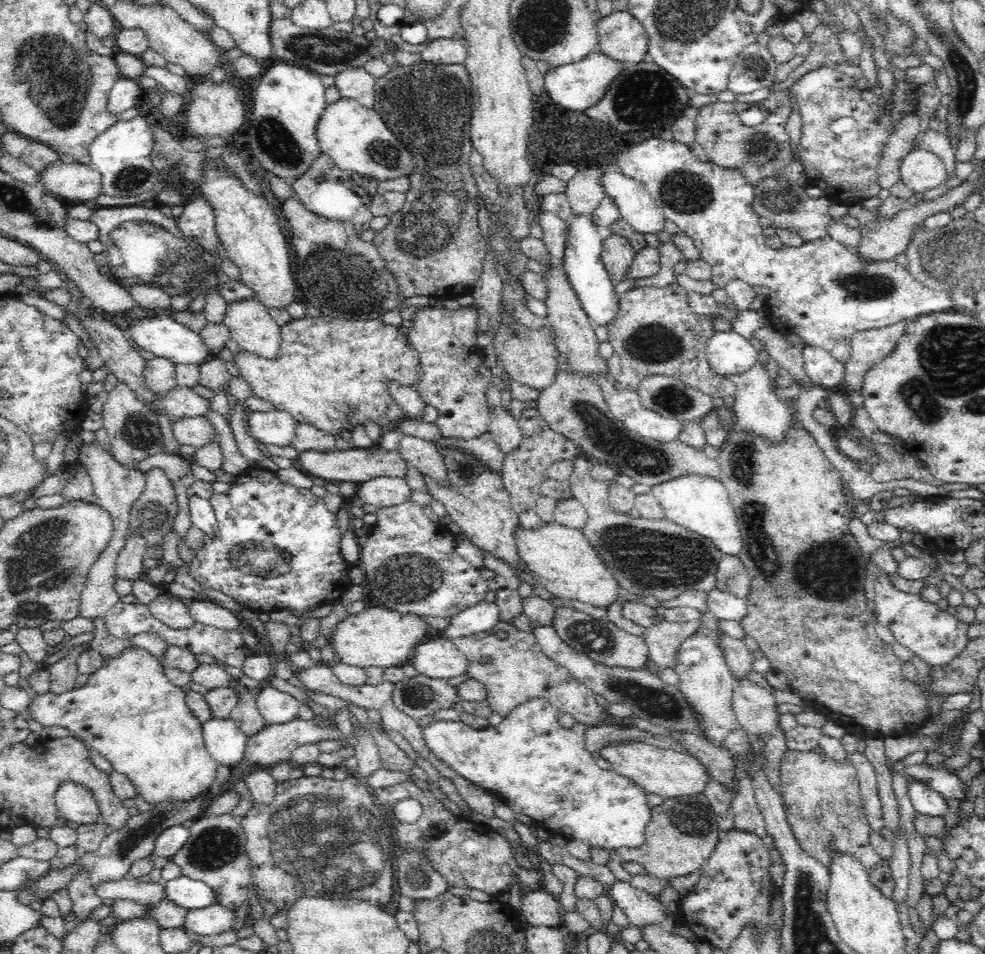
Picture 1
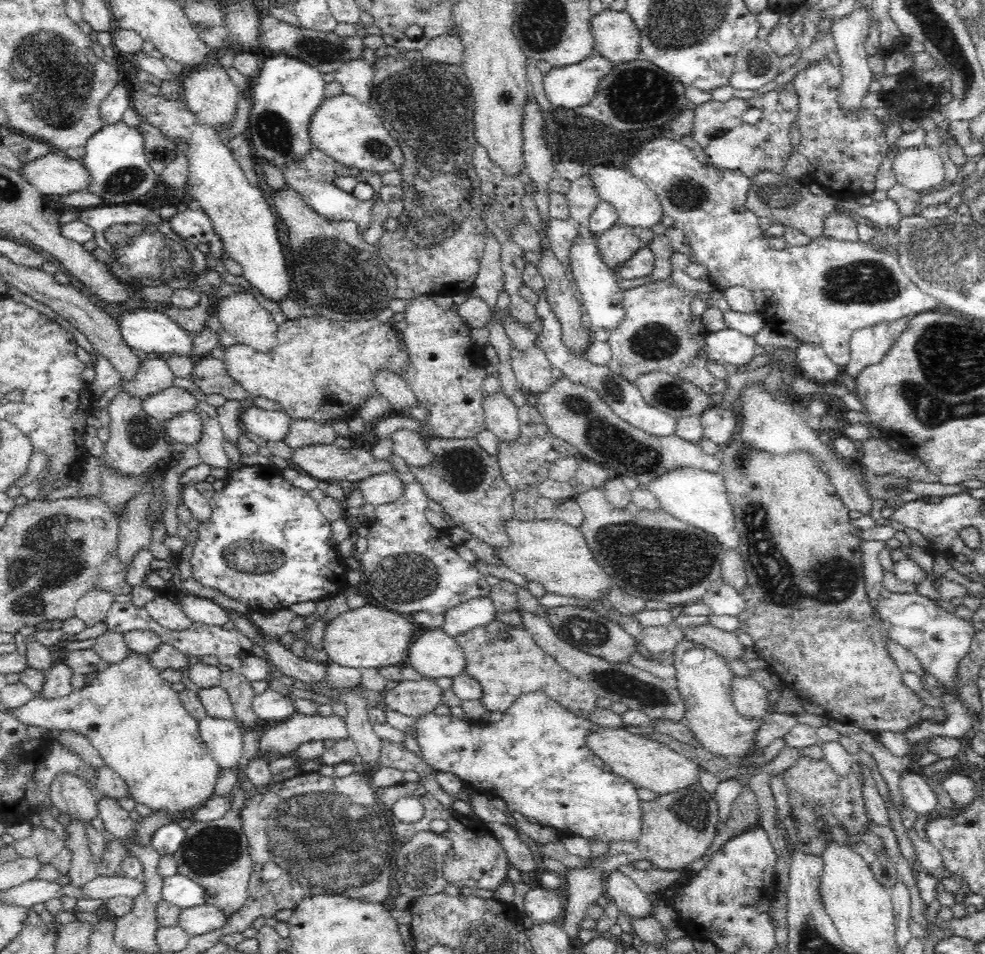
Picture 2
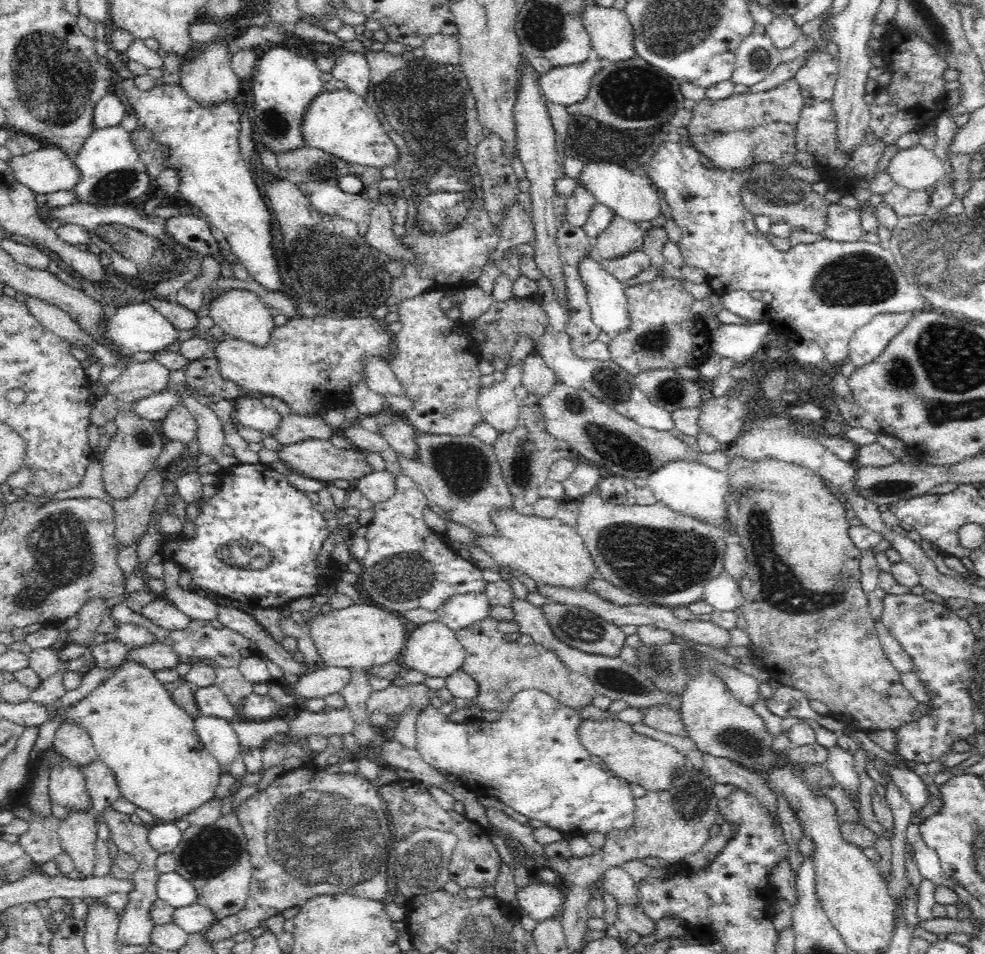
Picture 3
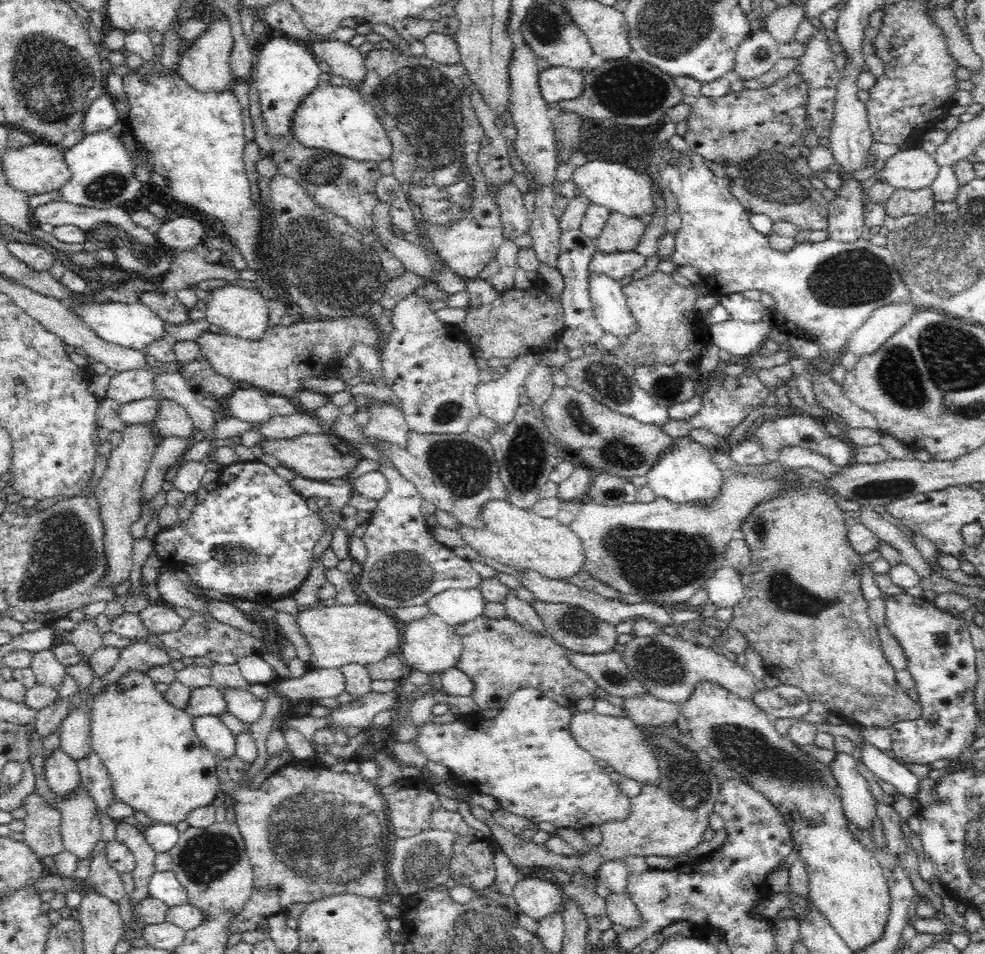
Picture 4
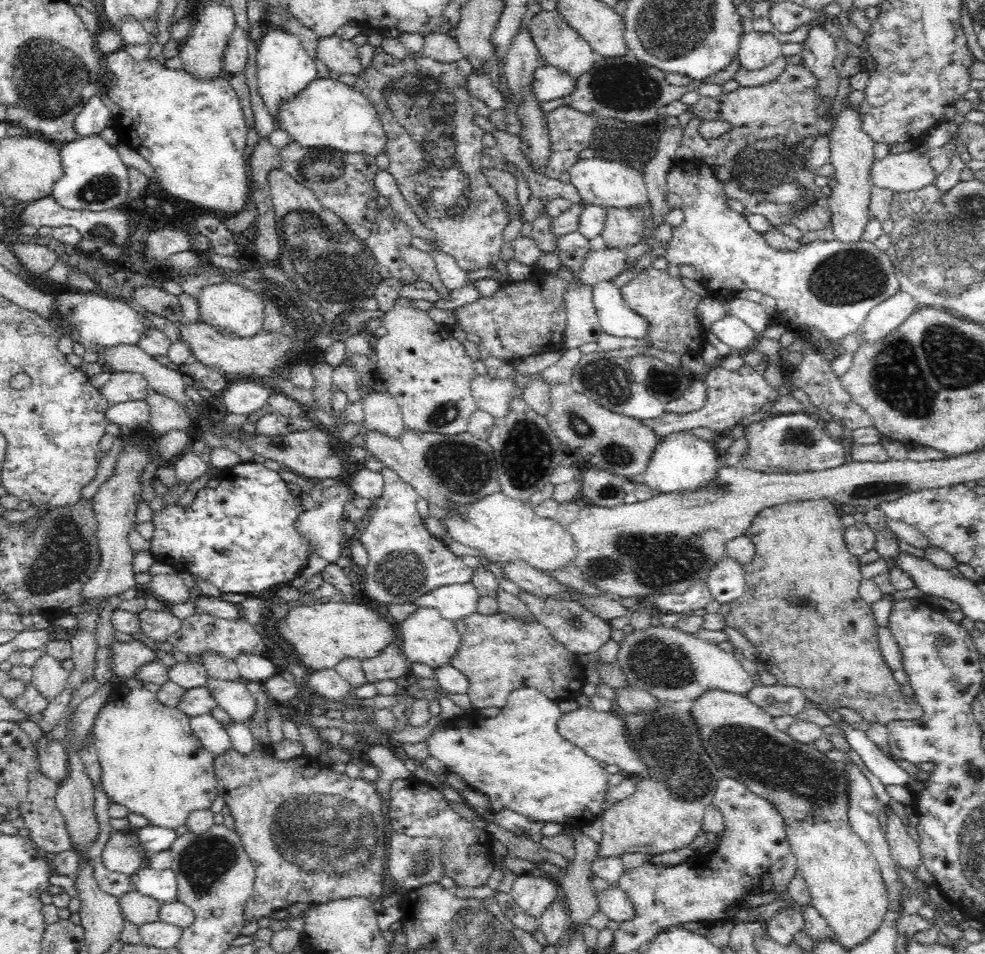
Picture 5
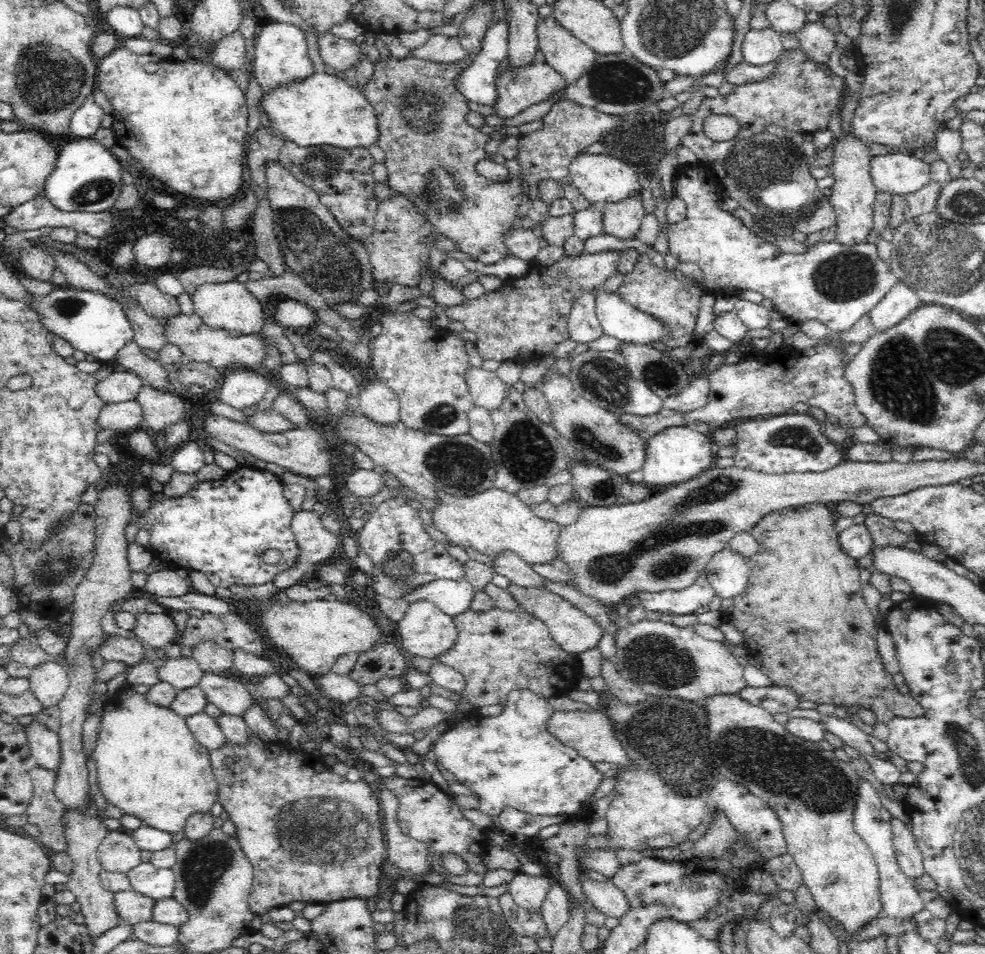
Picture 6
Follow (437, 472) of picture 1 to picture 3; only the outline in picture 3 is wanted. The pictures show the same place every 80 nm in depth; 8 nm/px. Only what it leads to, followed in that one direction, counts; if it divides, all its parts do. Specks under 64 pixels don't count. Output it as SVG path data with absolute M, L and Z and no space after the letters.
M391 409L387 410L388 414L391 411L392 414L392 422L388 424L388 426L384 426L384 428L380 428L380 433L384 440L397 452L404 457L408 457L410 459L416 458L416 443L414 442L414 437L416 436L416 430L407 423L404 418L397 418L397 413L392 411Z

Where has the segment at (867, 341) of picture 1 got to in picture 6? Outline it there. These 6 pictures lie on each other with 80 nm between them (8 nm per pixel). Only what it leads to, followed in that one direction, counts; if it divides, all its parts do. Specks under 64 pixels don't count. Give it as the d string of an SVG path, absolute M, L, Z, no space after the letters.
M902 280L886 294L869 312L870 321L878 331L884 331L902 322L912 311L922 304L920 298Z

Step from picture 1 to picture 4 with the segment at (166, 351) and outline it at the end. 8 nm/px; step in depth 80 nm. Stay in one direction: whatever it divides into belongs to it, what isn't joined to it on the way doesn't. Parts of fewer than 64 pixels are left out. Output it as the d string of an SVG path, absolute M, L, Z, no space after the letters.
M93 300L74 307L73 311L99 338L110 344L124 346L124 348L142 351L153 340L167 337L164 332L164 320L141 302L132 304L122 302L104 303Z

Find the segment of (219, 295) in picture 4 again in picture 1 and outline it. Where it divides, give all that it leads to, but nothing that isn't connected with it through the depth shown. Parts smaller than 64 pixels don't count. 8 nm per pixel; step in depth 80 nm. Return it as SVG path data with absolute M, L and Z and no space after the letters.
M258 298L228 302L223 323L240 349L270 360L279 355L281 326Z

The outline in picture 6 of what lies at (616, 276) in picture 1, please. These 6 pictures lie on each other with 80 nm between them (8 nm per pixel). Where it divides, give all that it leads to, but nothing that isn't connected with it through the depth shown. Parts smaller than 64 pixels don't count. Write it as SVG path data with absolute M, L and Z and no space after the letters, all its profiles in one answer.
M641 194L630 195L624 202L608 202L603 208L603 232L620 240L631 239L640 232L646 210Z

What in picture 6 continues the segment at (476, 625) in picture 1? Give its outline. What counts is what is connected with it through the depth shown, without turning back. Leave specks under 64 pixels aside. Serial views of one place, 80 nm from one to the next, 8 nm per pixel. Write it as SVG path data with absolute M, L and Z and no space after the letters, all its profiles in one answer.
M464 578L460 580L440 579L423 584L406 593L403 599L413 603L420 599L430 601L452 619L471 607L474 587Z

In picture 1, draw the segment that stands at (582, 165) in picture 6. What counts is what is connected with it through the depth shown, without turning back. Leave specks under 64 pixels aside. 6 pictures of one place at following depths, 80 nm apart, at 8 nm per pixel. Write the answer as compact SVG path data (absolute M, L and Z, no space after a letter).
M612 169L602 176L606 197L618 206L621 220L639 234L664 231L667 220L660 206L641 183Z

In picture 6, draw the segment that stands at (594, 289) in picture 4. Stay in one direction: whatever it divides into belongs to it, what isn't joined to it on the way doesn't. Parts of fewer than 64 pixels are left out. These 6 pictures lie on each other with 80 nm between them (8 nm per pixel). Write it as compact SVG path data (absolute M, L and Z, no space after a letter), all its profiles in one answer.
M601 292L595 297L595 311L604 334L620 342L641 345L667 337L666 325L658 317L630 306L618 292Z

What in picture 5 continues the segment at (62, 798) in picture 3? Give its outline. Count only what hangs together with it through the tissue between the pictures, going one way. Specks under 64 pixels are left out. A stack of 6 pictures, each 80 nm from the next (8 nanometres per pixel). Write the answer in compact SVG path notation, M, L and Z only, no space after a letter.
M44 734L35 745L35 751L38 755L39 770L47 777L52 779L58 785L68 776L68 756L67 751L62 746L62 742L54 739L48 739Z

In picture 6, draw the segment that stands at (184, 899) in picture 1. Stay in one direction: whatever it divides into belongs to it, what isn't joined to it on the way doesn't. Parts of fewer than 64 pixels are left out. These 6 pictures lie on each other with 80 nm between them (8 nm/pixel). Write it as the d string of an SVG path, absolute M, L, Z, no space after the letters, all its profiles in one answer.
M140 862L131 868L127 875L131 888L148 896L154 901L173 898L175 889L175 874L170 868L156 868L152 863Z

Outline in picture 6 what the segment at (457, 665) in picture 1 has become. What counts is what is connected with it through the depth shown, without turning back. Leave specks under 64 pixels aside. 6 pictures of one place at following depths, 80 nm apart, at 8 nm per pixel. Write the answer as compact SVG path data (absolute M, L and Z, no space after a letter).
M422 599L409 603L406 616L398 623L398 632L401 640L399 645L408 658L437 659L438 663L440 663L440 656L448 652L450 648L454 648L456 639L458 639L458 630L455 628L453 619L435 604Z

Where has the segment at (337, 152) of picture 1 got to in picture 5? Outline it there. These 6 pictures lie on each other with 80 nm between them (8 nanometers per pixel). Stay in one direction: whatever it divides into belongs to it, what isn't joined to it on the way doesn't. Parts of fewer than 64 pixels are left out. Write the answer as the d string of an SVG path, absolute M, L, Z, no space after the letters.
M316 77L306 90L299 92L278 107L277 128L286 130L290 139L303 148L330 147L340 152L354 154L362 152L368 156L378 156L386 152L386 133L374 105L354 87L345 85L338 79Z

